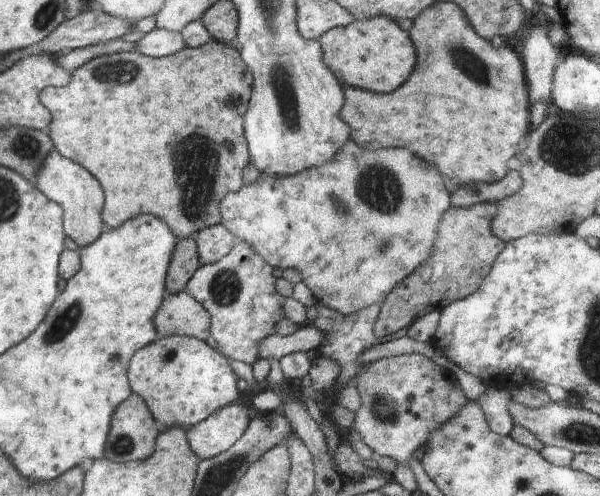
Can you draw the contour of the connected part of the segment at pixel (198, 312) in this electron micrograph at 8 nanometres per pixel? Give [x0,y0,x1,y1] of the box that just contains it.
[154,290,210,342]

